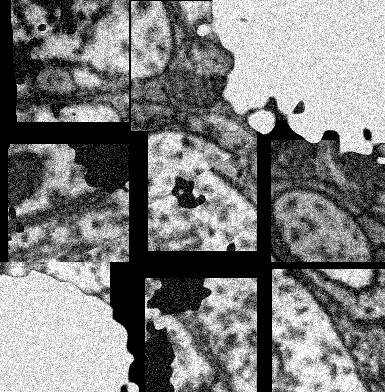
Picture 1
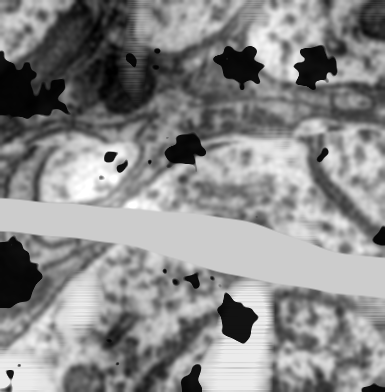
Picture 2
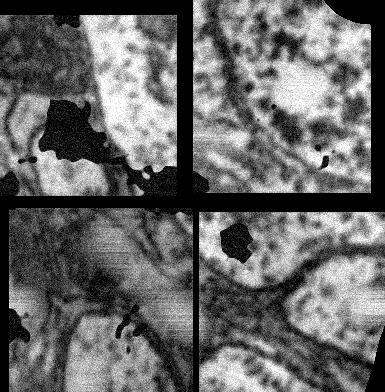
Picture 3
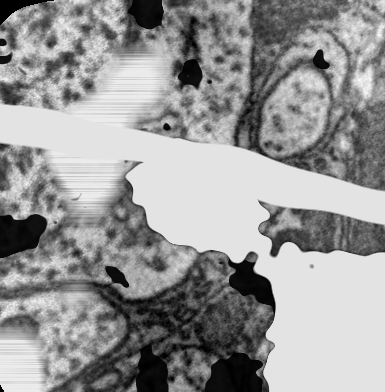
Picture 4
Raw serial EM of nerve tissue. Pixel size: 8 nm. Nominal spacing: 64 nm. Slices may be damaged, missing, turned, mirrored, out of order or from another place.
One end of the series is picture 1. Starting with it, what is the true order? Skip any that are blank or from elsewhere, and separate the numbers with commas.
1, 2, 4, 3

